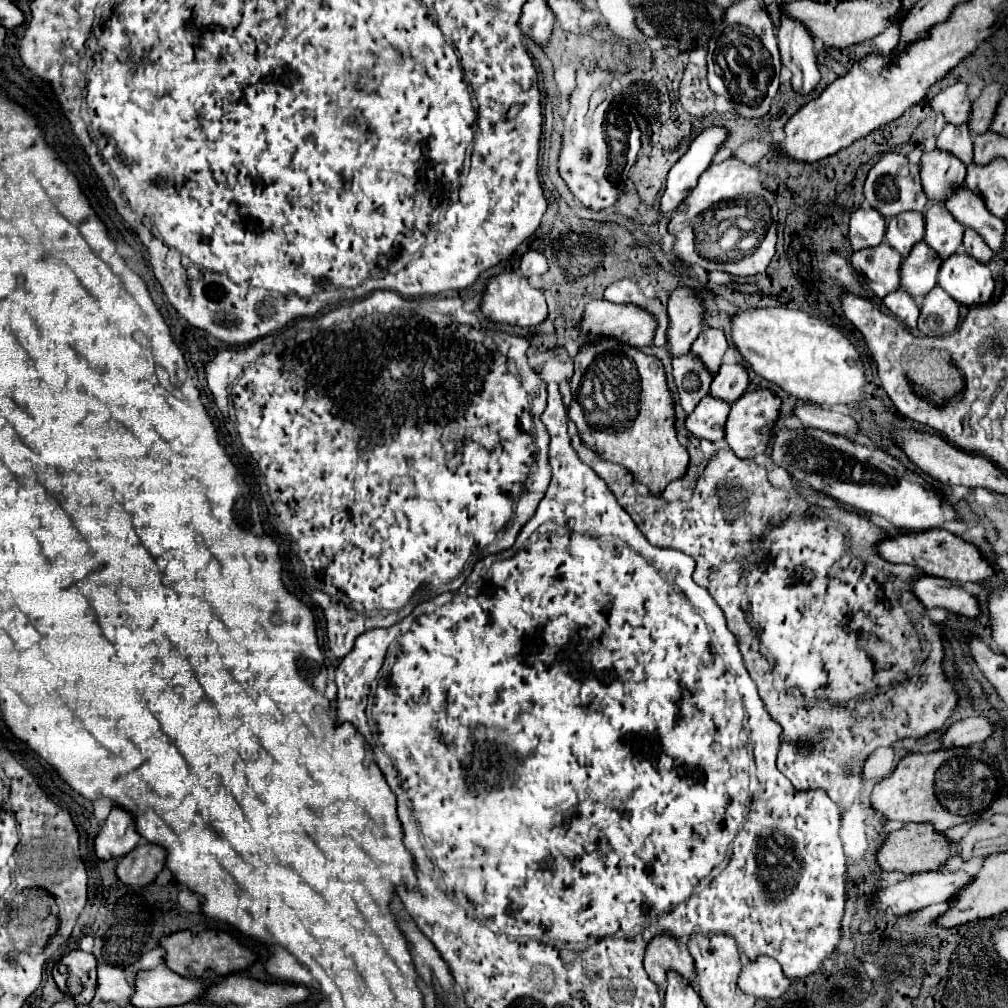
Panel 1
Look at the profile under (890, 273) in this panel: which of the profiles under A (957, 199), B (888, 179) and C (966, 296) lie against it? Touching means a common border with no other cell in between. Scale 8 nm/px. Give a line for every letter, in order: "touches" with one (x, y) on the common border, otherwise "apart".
A: apart
B: apart
C: apart

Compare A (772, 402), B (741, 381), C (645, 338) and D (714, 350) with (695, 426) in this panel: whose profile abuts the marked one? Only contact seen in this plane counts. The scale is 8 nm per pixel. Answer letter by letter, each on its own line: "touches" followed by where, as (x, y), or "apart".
A: touches (726, 421)
B: touches (719, 398)
C: apart
D: apart

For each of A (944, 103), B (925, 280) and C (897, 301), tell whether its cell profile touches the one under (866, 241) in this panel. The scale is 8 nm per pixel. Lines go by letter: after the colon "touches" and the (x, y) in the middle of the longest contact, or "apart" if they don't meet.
A: apart
B: apart
C: apart

